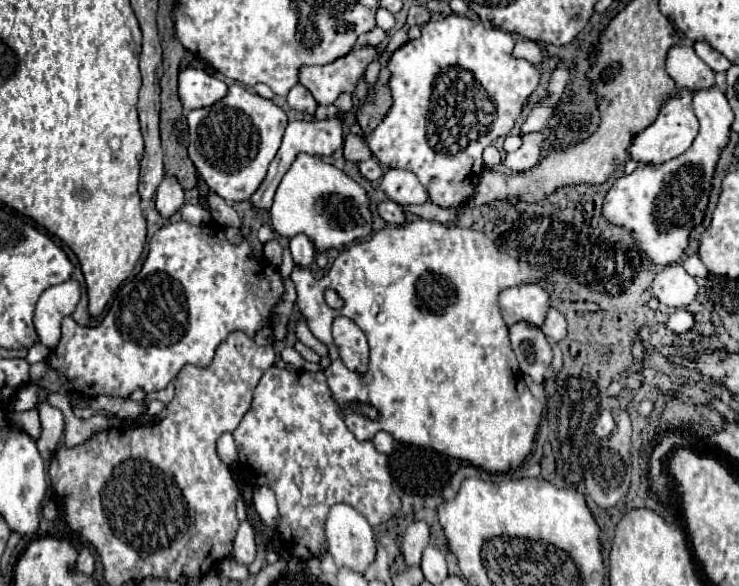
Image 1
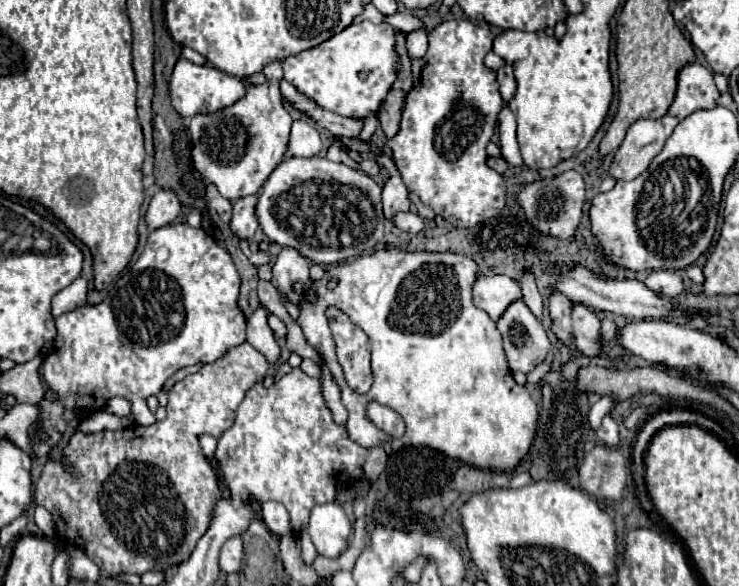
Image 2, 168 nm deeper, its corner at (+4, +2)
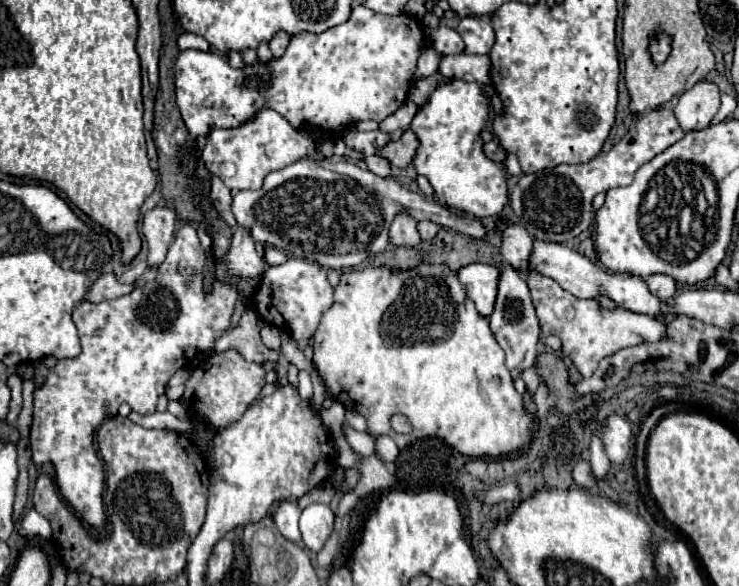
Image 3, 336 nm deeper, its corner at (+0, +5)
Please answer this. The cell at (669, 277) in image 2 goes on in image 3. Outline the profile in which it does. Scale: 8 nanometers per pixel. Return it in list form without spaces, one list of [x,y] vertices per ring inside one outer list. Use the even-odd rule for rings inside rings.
[[[651,275],[645,279],[649,291],[657,295],[661,301],[669,301],[675,295],[675,281],[667,275]]]

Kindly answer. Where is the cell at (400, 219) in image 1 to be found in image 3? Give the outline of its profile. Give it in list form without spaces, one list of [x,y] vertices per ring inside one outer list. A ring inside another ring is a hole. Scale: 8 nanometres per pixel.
[[[421,221],[421,223],[417,223],[417,229],[419,229],[421,239],[425,239],[425,241],[435,239],[435,235],[437,235],[437,231],[439,231],[439,227],[437,227],[435,223],[429,223],[429,221]]]

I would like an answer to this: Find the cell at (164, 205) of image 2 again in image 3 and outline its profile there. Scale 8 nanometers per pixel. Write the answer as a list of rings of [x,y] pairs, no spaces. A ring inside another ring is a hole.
[[[159,205],[145,215],[143,233],[149,243],[149,257],[147,257],[149,267],[159,267],[165,261],[167,249],[173,241],[175,221],[177,221],[175,211],[165,205]]]

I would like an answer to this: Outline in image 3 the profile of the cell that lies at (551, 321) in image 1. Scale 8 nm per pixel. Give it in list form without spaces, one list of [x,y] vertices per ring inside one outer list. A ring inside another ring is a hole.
[[[509,225],[503,231],[503,243],[501,243],[501,255],[503,261],[513,265],[517,271],[529,273],[529,251],[533,247],[533,239],[521,225]]]

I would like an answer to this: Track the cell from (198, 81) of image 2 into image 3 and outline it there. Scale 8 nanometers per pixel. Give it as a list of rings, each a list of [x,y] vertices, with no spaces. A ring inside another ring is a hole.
[[[355,5],[355,7],[351,9],[351,17],[349,17],[345,23],[337,25],[337,27],[331,27],[331,29],[327,29],[327,31],[323,31],[323,33],[307,33],[307,31],[303,31],[303,33],[299,33],[299,35],[293,35],[293,37],[291,37],[291,43],[289,43],[287,49],[285,49],[285,53],[283,53],[281,57],[275,57],[275,59],[269,61],[269,63],[257,61],[255,65],[245,65],[245,67],[235,69],[235,67],[231,67],[231,65],[225,61],[225,57],[219,55],[219,53],[197,51],[197,49],[185,49],[185,51],[181,51],[179,57],[177,57],[177,61],[175,61],[177,107],[179,107],[181,117],[183,117],[185,125],[187,125],[187,129],[189,129],[189,135],[191,135],[193,139],[197,139],[197,137],[207,137],[211,129],[233,129],[233,127],[239,127],[239,125],[251,121],[251,119],[253,119],[259,111],[263,111],[263,109],[275,109],[275,111],[277,111],[279,115],[283,115],[295,129],[301,129],[303,125],[309,125],[309,127],[313,127],[315,131],[323,129],[325,135],[335,135],[339,129],[345,129],[345,127],[349,127],[349,125],[353,125],[353,123],[357,123],[357,121],[365,121],[365,119],[383,121],[385,117],[389,117],[391,113],[395,113],[395,111],[407,101],[407,93],[409,93],[409,89],[411,89],[411,85],[413,85],[413,73],[415,73],[415,69],[417,69],[417,59],[419,59],[419,55],[425,51],[425,47],[427,47],[427,35],[425,35],[425,31],[423,31],[421,21],[417,21],[415,17],[407,17],[405,13],[401,13],[401,15],[381,15],[381,13],[369,11],[369,9],[363,7],[363,5]]]

